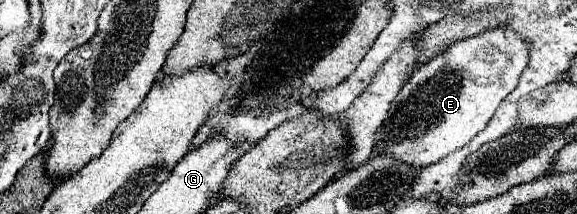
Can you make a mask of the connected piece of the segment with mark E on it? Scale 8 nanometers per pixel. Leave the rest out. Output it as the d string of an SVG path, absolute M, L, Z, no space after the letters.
M497 26L455 42L443 54L415 68L407 84L401 88L401 94L397 94L397 98L393 100L393 106L381 130L377 130L377 146L373 154L397 154L397 158L413 162L413 166L421 168L435 164L447 154L469 144L493 118L503 98L515 90L521 72L529 64L531 46L533 44L529 40L521 40L521 36L513 28Z

